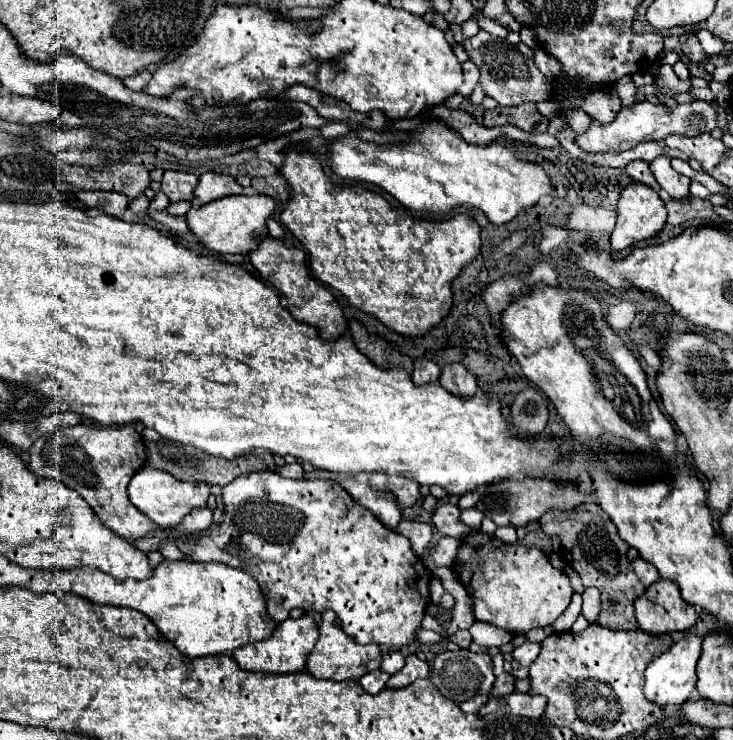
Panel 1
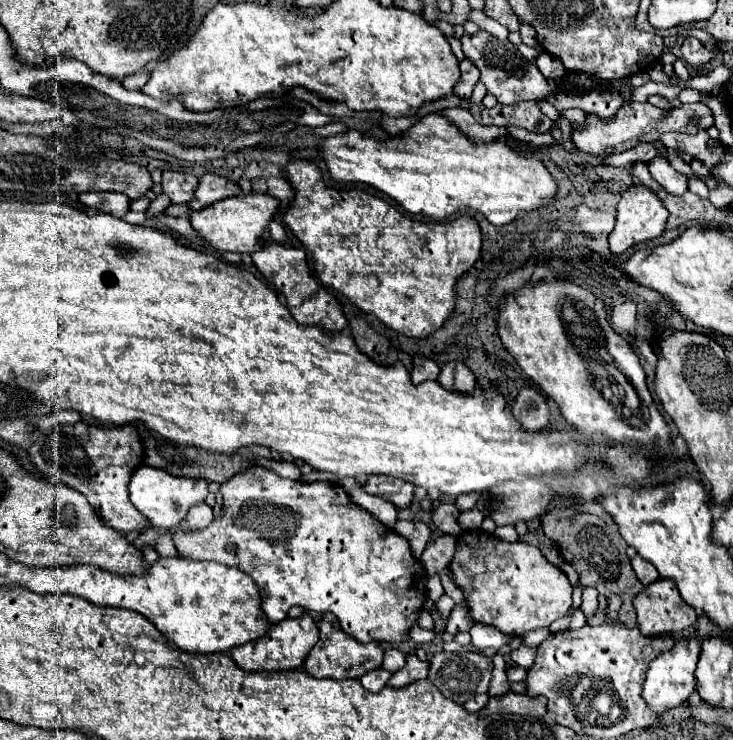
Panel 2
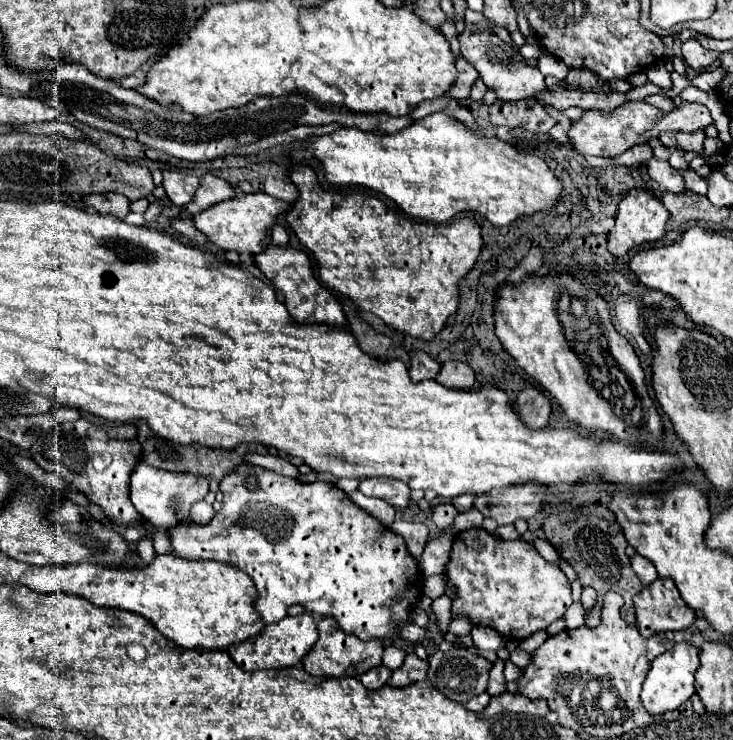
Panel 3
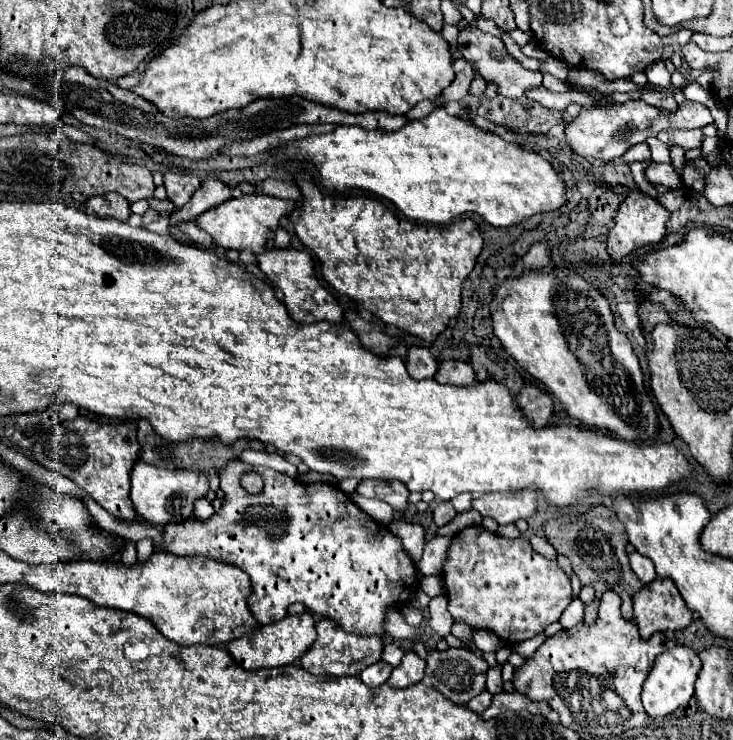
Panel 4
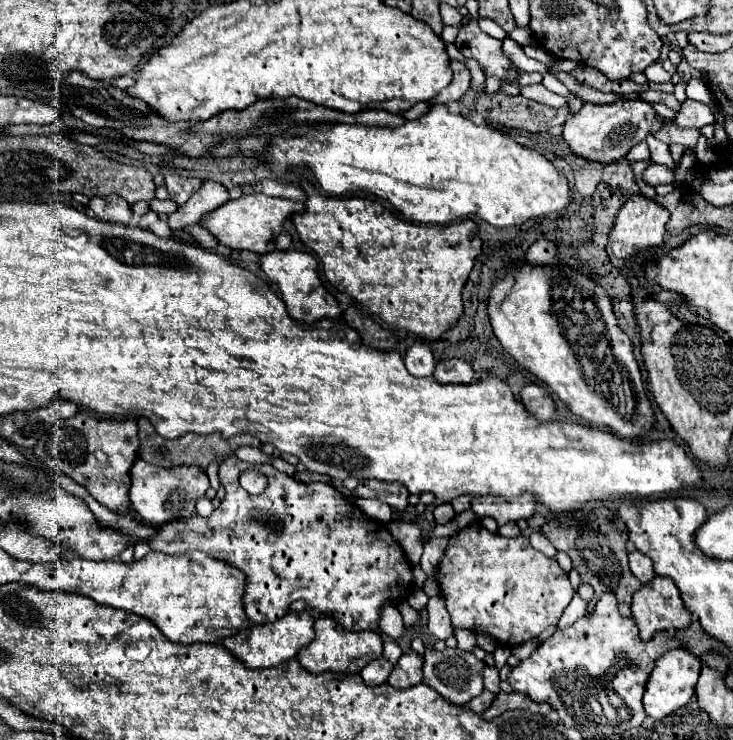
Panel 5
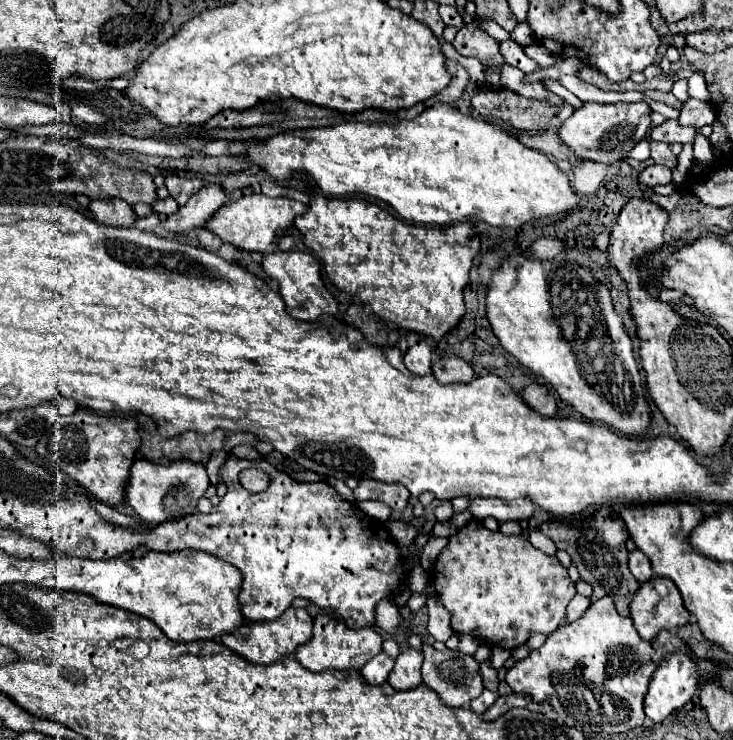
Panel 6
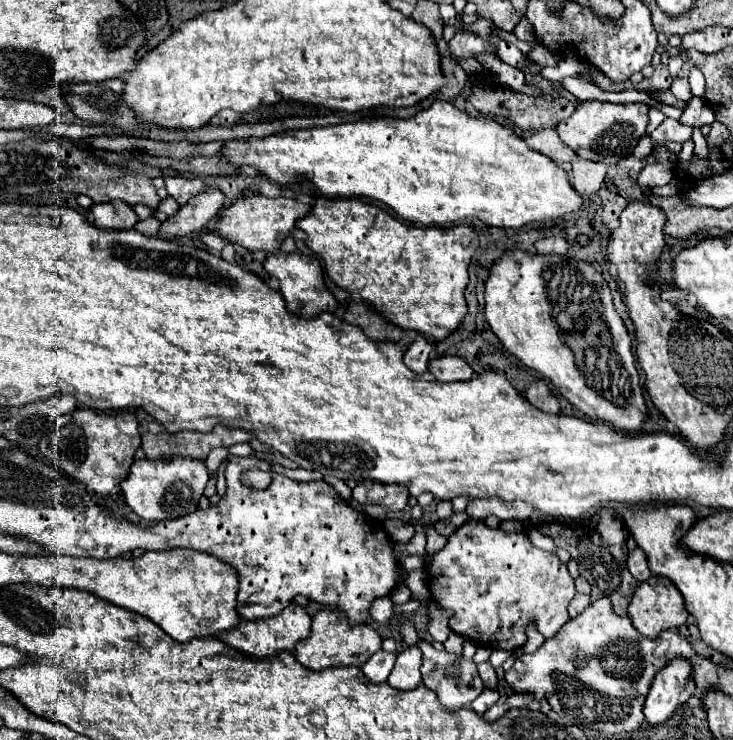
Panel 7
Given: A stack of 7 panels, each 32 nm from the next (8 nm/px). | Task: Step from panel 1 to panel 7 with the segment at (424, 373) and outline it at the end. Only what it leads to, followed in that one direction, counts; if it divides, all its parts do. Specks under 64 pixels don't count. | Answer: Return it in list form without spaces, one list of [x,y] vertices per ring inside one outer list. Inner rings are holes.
[[[418,336],[412,346],[406,350],[404,354],[404,364],[416,372],[416,374],[424,374],[428,372],[428,362],[430,362],[430,352],[432,352],[432,346],[428,344],[428,340],[424,336]]]

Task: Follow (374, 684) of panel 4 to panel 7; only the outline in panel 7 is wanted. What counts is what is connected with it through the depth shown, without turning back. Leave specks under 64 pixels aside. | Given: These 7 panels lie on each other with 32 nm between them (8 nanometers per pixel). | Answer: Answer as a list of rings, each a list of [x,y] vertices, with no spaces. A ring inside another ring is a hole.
[[[380,650],[362,666],[362,672],[372,684],[386,682],[386,678],[394,668],[394,660],[396,660],[396,654],[386,654],[384,650]]]

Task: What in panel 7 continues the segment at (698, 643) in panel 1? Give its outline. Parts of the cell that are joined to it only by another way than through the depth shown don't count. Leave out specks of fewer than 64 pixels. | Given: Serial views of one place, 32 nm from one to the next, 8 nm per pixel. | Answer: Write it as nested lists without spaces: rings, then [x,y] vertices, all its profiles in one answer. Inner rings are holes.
[[[672,658],[652,680],[644,702],[644,716],[650,724],[662,724],[672,712],[694,696],[694,668],[686,658]]]

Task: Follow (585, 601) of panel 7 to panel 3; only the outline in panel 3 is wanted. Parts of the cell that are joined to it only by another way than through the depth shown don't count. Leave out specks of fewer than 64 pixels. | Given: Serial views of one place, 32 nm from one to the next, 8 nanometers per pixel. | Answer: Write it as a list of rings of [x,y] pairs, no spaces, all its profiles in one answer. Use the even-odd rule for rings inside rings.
[[[572,604],[570,610],[564,614],[568,628],[580,628],[584,626],[584,608],[582,604]]]

